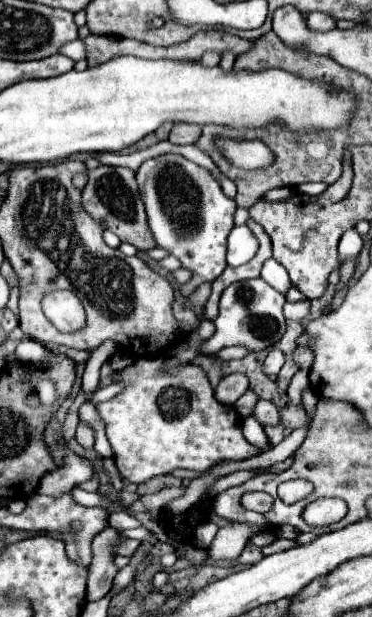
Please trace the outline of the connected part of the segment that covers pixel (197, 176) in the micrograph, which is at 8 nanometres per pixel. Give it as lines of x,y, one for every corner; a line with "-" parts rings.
182,155
146,159
136,173
136,181
156,247
166,249
182,263
182,267
192,271
192,279
180,287
180,293
188,297
202,283
216,281
226,269
226,237
234,227
236,201
222,193
210,171
184,159

